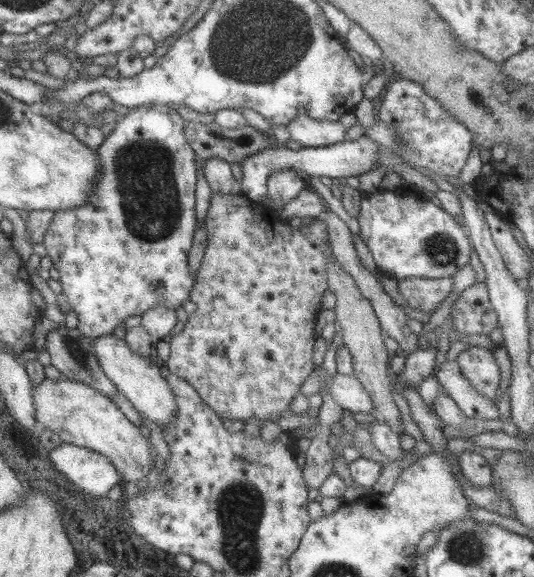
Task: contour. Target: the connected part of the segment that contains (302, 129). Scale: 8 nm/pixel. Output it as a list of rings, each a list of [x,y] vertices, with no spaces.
[[[300,113],[285,126],[290,139],[303,147],[319,147],[345,140],[346,128],[341,121],[317,120]]]

